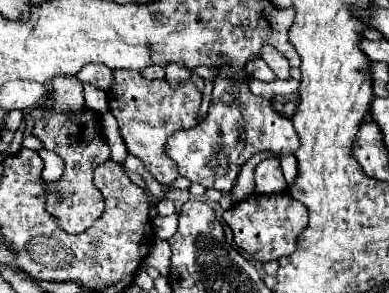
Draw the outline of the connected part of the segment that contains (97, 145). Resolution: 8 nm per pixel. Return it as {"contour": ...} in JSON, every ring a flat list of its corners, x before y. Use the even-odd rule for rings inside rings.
{"contour":[[83,110,77,114,77,118,45,118,35,124,33,130,35,136,39,136,45,144,45,150,53,150,65,160,65,172,61,180,57,180,51,186,51,192,47,194,47,210,59,218,61,226,67,228,71,234,79,234,93,226,93,222,103,214,103,197,101,192,93,184,93,172,95,166,109,160,109,146,101,138,101,116,93,110]]}

